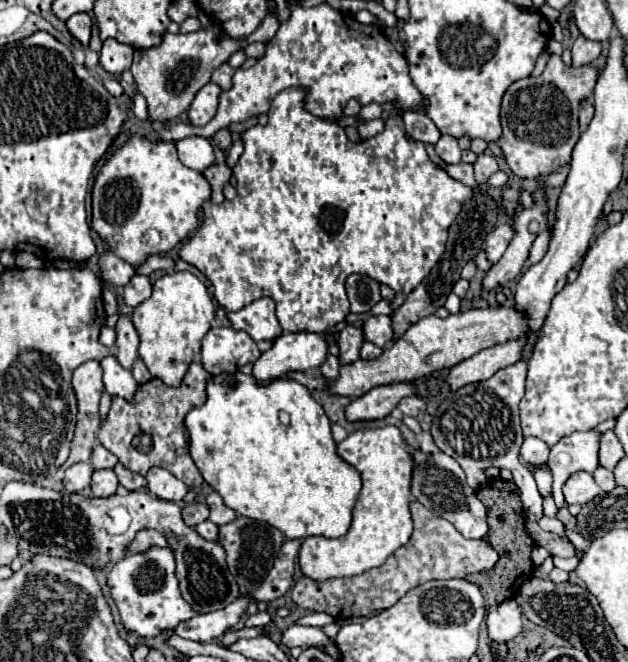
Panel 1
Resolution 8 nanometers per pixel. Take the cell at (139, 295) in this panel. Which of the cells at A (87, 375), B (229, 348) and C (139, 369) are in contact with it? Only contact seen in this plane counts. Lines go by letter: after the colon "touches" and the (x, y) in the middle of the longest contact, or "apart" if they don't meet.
A: apart
B: apart
C: apart

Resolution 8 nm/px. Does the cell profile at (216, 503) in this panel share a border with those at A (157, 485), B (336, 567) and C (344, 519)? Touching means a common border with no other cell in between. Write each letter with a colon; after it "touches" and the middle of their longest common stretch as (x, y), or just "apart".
A: apart
B: apart
C: touches (225, 503)

